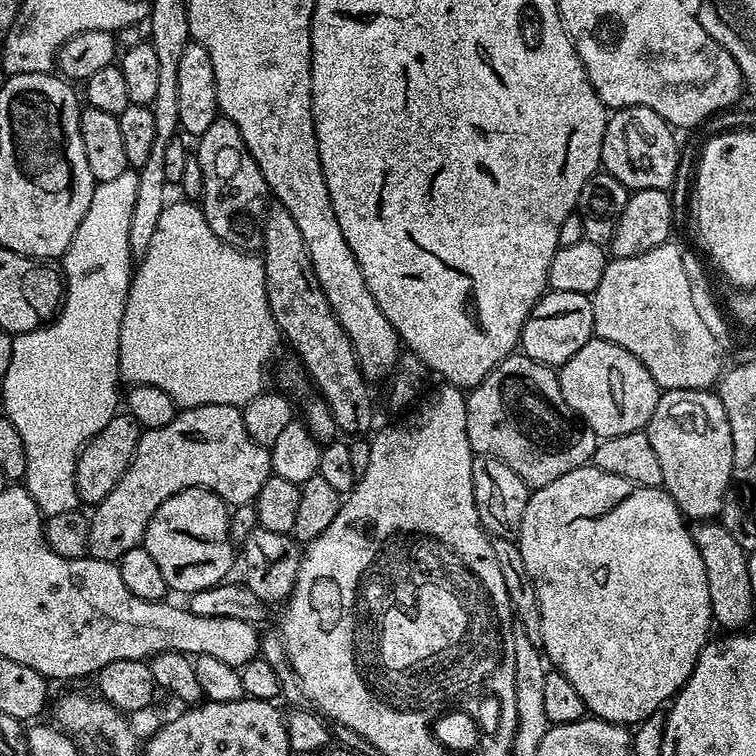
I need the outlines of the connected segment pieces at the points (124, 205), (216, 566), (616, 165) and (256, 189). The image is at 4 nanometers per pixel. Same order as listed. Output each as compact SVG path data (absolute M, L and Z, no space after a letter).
M136 170L118 174L118 178L114 178L110 182L97 184L94 190L94 198L90 198L90 210L86 210L86 218L82 218L78 230L74 230L74 238L62 257L62 263L64 263L62 272L66 277L66 299L63 301L62 311L44 327L35 328L32 332L19 333L14 350L14 362L10 362L10 370L2 378L3 384L5 383L3 415L16 427L18 434L22 434L22 442L26 446L26 474L22 484L32 495L34 502L40 507L40 511L45 517L77 511L80 504L80 495L76 489L76 460L80 456L80 450L84 447L84 443L94 434L98 434L98 430L102 430L102 426L106 426L106 422L110 422L110 418L117 415L118 412L118 408L116 408L116 387L122 384L120 374L120 327L122 326L124 303L128 297L128 287L132 284L134 271L134 257L130 250L130 214L134 214L134 198L138 198L138 171Z
M187 488L162 502L154 510L144 535L143 547L158 562L169 591L189 596L196 591L223 583L234 562L234 550L228 541L229 505L221 496L204 488Z
M646 106L617 108L609 115L606 134L602 138L600 163L603 171L618 178L618 182L629 190L671 189L676 180L676 167L680 164L675 135L672 125Z
M217 118L195 144L194 159L198 166L202 166L204 183L202 207L210 230L214 230L214 234L231 248L259 249L262 244L262 221L269 207L270 193L266 178L262 178L262 170L248 152L238 126L227 118Z

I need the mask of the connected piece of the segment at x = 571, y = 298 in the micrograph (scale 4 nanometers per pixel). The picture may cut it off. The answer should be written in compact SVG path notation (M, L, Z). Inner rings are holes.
M545 291L534 310L522 326L519 347L523 355L540 364L559 366L565 364L588 340L594 336L594 310L589 294Z

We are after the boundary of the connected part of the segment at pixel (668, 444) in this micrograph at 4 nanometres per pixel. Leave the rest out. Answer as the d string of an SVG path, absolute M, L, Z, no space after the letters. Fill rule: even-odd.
M669 388L661 391L660 401L658 406L654 406L654 414L650 418L646 431L650 438L650 446L654 446L658 466L662 466L664 479L662 487L664 491L671 494L672 501L676 503L681 513L692 522L708 522L719 517L724 495L728 493L733 483L734 469L731 460L733 447L730 425L717 393L699 388Z

